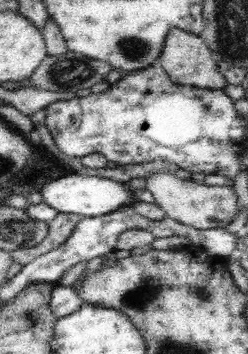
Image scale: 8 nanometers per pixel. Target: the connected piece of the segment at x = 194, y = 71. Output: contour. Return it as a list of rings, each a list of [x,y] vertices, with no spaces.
[[[172,29],[166,37],[160,63],[171,81],[178,85],[210,90],[223,90],[228,85],[226,78],[218,70],[215,54],[210,51],[206,43],[199,35],[187,33],[182,29]]]

